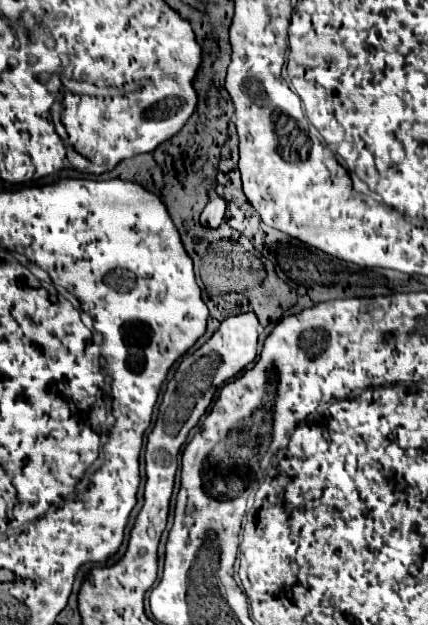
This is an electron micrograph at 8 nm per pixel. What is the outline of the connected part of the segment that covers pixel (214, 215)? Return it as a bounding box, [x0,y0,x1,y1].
[201,194,225,228]

